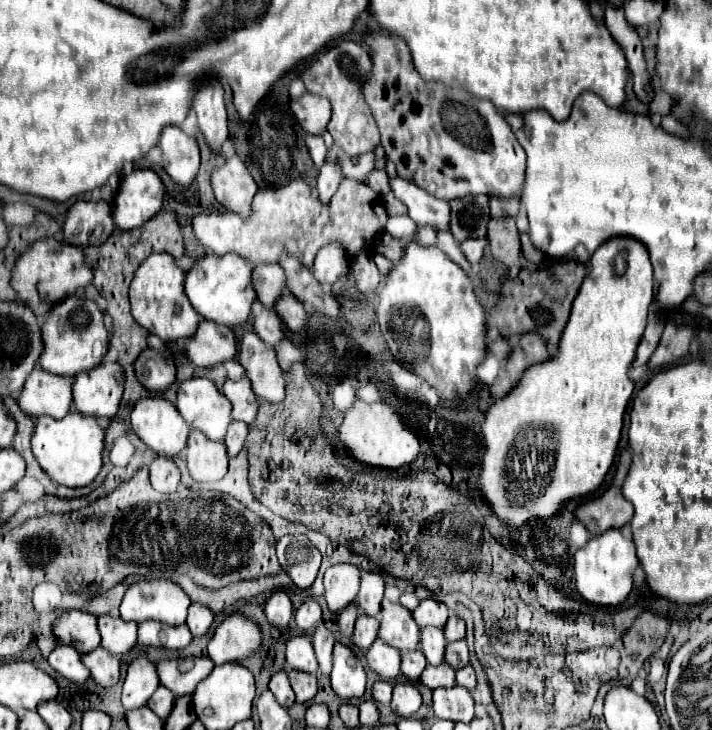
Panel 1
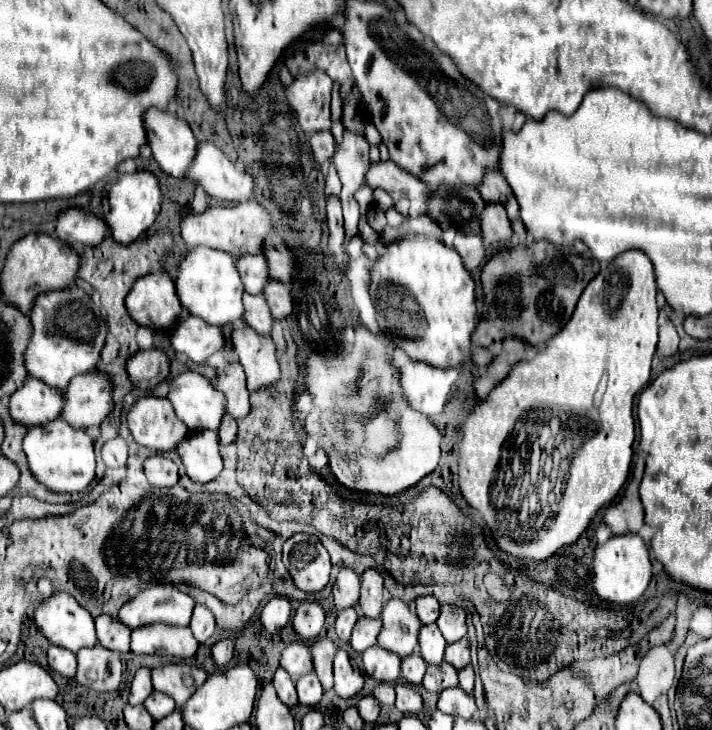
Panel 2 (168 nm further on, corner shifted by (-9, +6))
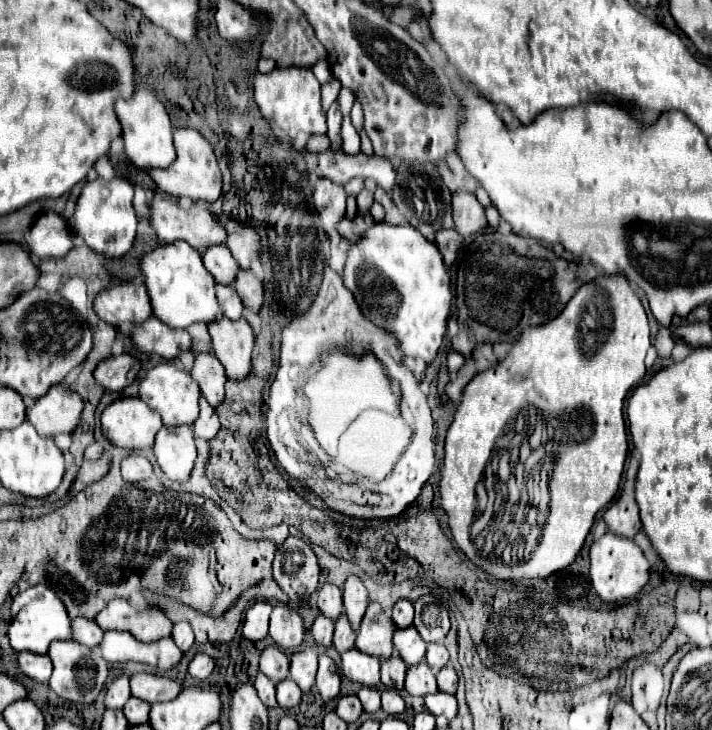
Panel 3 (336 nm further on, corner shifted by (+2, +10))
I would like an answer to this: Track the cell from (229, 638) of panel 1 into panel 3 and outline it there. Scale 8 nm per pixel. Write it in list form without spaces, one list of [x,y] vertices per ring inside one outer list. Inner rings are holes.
[[[197,653],[197,655],[191,659],[187,671],[189,671],[189,675],[191,675],[193,679],[197,679],[197,681],[205,681],[205,679],[211,675],[213,667],[215,667],[215,661],[213,661],[209,655],[205,655],[205,653]]]

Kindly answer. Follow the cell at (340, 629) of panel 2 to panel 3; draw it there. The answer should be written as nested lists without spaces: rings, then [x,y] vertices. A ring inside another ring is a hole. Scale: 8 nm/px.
[[[319,615],[313,625],[311,625],[311,635],[315,639],[317,645],[323,645],[323,647],[329,647],[331,645],[331,639],[333,639],[333,621],[329,621],[327,617]]]

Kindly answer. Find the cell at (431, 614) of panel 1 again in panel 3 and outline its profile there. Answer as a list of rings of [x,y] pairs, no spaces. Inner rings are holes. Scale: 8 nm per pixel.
[[[407,599],[397,601],[395,607],[393,607],[391,619],[393,619],[393,623],[395,623],[399,629],[411,627],[411,625],[413,625],[413,603],[407,601]]]

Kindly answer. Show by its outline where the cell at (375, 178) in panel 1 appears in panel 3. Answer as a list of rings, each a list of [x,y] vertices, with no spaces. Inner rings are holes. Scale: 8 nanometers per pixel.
[[[319,178],[312,199],[325,233],[337,233],[335,227],[344,218],[346,211],[345,189],[327,178]]]

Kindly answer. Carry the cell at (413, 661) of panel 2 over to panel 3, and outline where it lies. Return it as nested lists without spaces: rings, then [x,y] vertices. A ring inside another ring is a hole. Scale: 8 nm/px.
[[[393,655],[393,657],[381,661],[381,685],[401,691],[405,673],[407,673],[407,665],[401,661],[401,657]]]

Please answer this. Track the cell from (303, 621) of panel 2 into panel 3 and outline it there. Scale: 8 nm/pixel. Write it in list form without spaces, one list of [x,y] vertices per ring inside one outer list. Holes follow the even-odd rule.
[[[275,605],[269,621],[269,637],[281,649],[295,649],[305,639],[305,625],[297,609]]]

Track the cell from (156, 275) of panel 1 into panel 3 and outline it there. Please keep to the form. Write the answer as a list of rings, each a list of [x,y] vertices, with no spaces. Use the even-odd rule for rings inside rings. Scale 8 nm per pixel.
[[[123,283],[103,289],[93,303],[93,309],[101,321],[121,327],[125,323],[141,323],[151,317],[149,295],[145,285]]]

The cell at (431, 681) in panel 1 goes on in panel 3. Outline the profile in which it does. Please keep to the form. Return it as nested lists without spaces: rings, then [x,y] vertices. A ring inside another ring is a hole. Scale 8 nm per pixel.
[[[419,663],[411,669],[407,669],[405,691],[409,695],[419,695],[419,697],[425,697],[429,693],[437,693],[437,683],[435,683],[433,669],[429,669],[429,665],[425,665],[425,663]]]

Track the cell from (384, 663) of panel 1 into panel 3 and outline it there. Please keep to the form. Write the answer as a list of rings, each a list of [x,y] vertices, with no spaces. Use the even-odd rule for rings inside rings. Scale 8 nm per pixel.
[[[349,649],[341,655],[341,675],[349,681],[357,681],[365,687],[379,685],[379,661],[377,657],[369,657],[357,649]]]

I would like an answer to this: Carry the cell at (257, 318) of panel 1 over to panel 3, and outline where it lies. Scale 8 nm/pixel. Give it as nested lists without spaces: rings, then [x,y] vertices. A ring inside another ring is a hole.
[[[217,285],[217,301],[221,307],[221,313],[233,321],[237,321],[243,313],[243,305],[241,299],[237,297],[237,291],[233,289],[233,285]]]

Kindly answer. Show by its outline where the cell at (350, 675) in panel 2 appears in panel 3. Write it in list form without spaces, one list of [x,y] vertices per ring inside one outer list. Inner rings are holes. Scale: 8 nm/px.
[[[325,653],[319,655],[319,669],[317,669],[317,691],[323,697],[323,701],[335,699],[339,695],[339,685],[341,685],[341,675],[339,669],[335,665],[335,661],[331,657],[327,657]]]

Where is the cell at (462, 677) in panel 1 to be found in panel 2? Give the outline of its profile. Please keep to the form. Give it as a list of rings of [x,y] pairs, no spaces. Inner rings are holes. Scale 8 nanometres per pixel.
[[[468,665],[468,667],[464,667],[464,669],[460,669],[458,671],[458,679],[460,679],[460,687],[466,691],[466,693],[472,693],[472,689],[474,689],[474,669],[472,669],[472,665]]]

